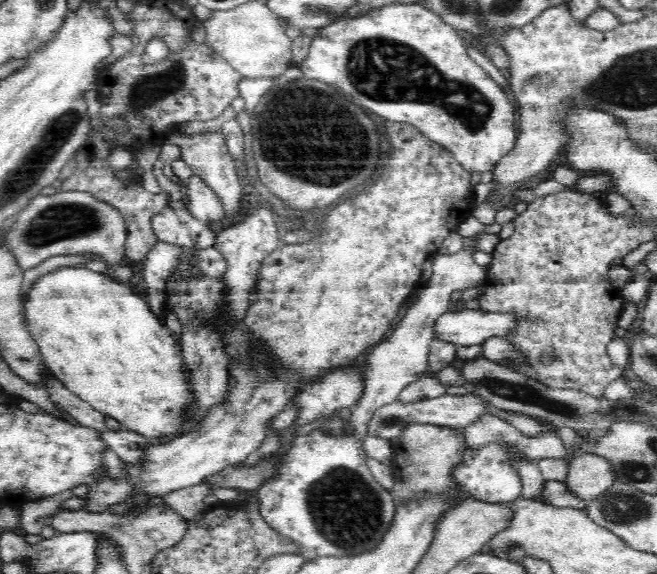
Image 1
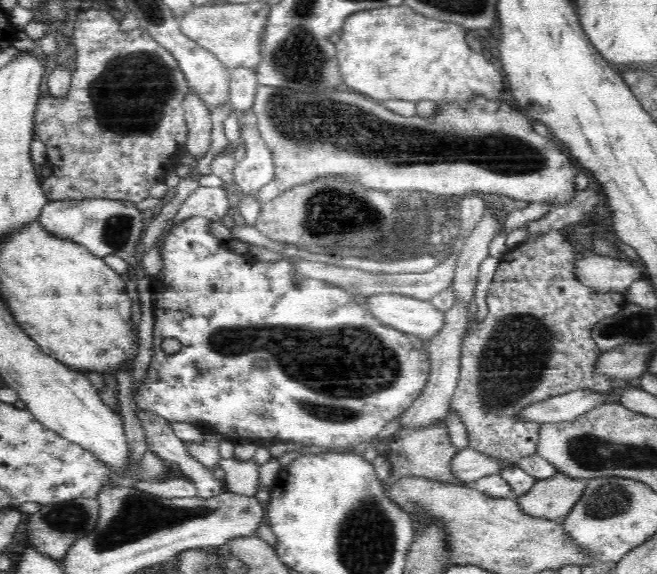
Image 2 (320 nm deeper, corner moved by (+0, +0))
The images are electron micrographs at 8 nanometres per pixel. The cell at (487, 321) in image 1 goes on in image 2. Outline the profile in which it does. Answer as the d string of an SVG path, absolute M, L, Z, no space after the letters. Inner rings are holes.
M377 294L369 296L365 308L385 325L416 334L428 340L438 334L445 324L445 313L434 310L430 300L418 300L401 294Z

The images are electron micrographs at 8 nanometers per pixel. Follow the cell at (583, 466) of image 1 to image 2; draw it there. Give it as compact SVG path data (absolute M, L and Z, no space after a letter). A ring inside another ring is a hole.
M556 473L548 479L540 479L526 494L517 495L522 511L530 516L548 517L554 520L565 517L580 500L585 489L585 479L572 478Z

